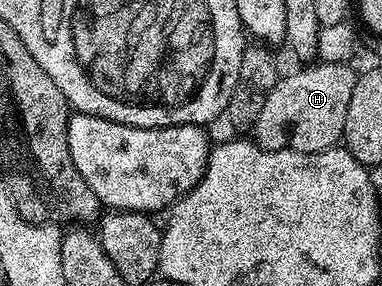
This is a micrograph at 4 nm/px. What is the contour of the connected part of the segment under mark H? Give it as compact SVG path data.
M318 62L301 71L295 71L287 76L278 78L274 90L267 95L259 118L253 128L253 139L267 150L283 150L293 148L300 153L318 153L321 150L334 148L344 136L347 117L347 106L358 79L358 72L353 71L350 64L341 62L331 64Z

